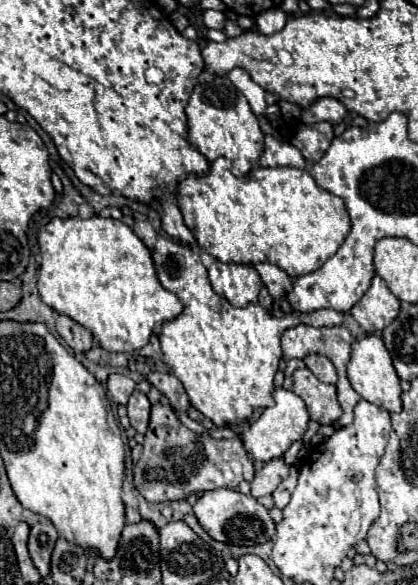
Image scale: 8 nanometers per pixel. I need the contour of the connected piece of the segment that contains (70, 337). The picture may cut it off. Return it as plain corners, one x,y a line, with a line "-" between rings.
57,315
55,327
57,327
59,337
61,337
75,353
85,353
85,351
91,349
91,345
93,345
93,335
91,335
83,325
79,325
77,321
73,321
71,317
67,317
67,315

